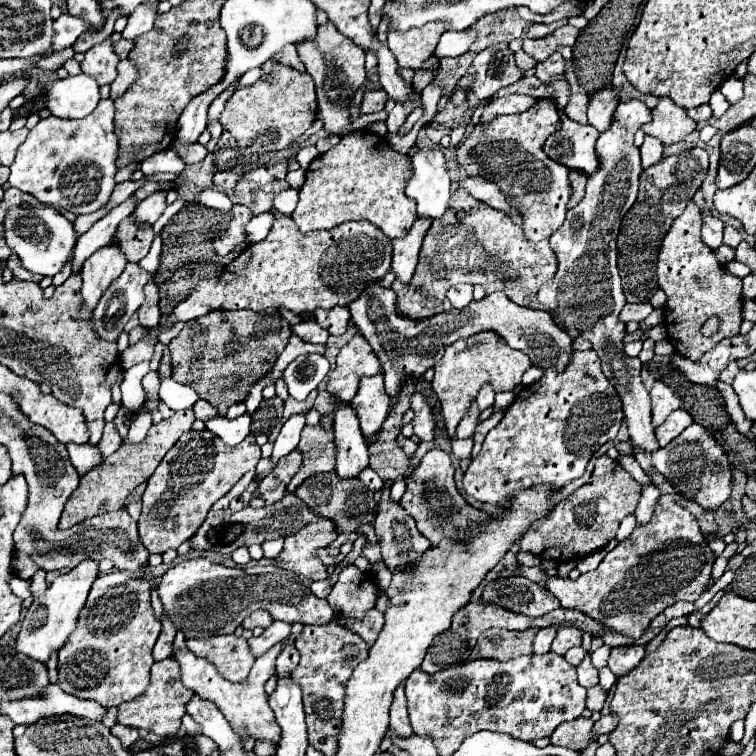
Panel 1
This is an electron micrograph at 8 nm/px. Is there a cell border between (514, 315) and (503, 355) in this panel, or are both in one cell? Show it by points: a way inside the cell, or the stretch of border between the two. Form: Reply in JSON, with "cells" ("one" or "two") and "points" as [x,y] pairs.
{"cells":"two","points":[[450,346],[461,338],[471,337],[479,332],[491,331],[498,334],[509,346],[521,350],[521,352],[529,356],[532,365]]}

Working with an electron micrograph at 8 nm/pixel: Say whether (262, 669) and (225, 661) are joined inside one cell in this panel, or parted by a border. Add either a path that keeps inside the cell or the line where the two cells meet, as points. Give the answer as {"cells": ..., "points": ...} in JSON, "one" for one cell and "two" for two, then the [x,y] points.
{"cells":"two","points":[[199,656],[212,662],[217,667],[217,670],[229,682],[234,684],[247,680],[247,676],[249,676],[253,664],[255,664],[256,657]]}

